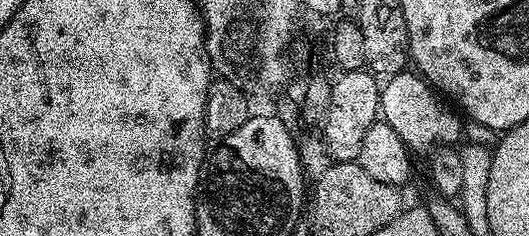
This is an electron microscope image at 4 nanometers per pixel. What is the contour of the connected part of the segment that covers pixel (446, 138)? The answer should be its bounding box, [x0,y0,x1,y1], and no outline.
[380,70,461,154]

